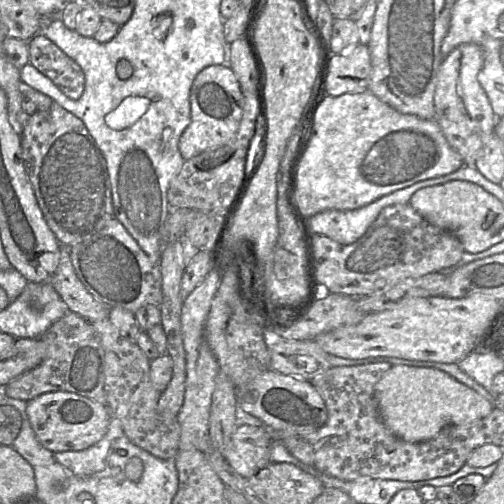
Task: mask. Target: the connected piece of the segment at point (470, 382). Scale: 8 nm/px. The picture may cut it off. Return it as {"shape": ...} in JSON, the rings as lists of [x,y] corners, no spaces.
{"shape":[[[383,357],[383,358],[372,359],[370,360],[370,362],[363,362],[361,363],[361,365],[380,363],[380,362],[386,362],[391,364],[392,366],[406,365],[406,366],[414,366],[414,367],[431,367],[431,368],[442,370],[443,372],[446,372],[447,374],[449,374],[459,382],[475,390],[477,393],[479,393],[489,402],[491,402],[494,407],[496,405],[496,399],[493,397],[493,395],[490,392],[488,392],[482,385],[476,382],[473,378],[471,378],[469,375],[463,372],[459,368],[458,363],[440,363],[440,362],[432,362],[432,361],[405,360],[405,359],[396,358],[396,357]]]}

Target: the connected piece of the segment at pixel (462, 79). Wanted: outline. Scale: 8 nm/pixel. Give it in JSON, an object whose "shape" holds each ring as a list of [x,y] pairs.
{"shape":[[[465,43],[443,58],[436,77],[435,120],[448,144],[460,154],[467,166],[474,166],[480,150],[495,133],[497,123],[490,101],[478,80],[483,63],[482,48],[476,44]]]}

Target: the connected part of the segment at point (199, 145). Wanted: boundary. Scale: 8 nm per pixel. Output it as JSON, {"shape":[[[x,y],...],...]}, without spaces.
{"shape":[[[211,65],[195,77],[189,95],[191,122],[182,133],[178,148],[184,160],[202,152],[215,150],[232,141],[243,112],[243,94],[230,67]]]}

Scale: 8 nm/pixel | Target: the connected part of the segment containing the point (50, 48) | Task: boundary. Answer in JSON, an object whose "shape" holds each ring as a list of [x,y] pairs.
{"shape":[[[42,34],[33,36],[28,42],[29,63],[34,66],[44,76],[49,78],[53,84],[68,98],[79,99],[85,89],[85,75],[81,67],[63,51],[61,51],[52,41]]]}

